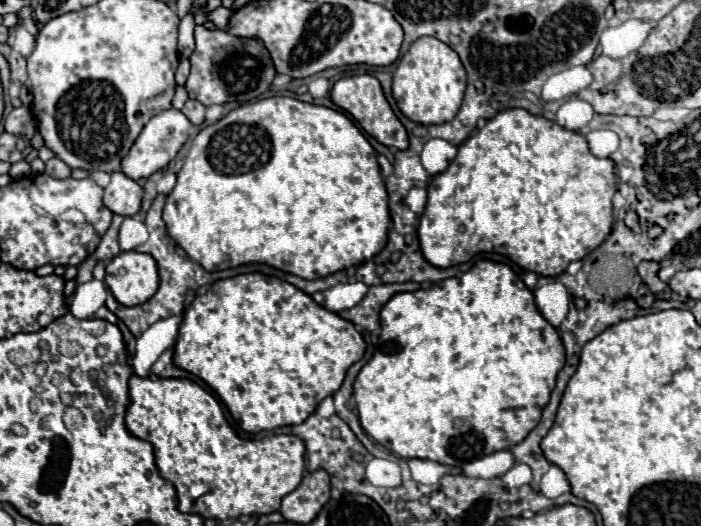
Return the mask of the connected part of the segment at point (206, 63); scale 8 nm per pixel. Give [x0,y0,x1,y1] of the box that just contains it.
[185,26,275,106]

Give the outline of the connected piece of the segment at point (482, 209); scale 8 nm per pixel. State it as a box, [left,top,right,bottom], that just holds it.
[417,108,617,276]

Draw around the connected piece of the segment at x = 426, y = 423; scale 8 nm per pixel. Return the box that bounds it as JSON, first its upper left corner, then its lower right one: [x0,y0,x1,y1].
[353,260,565,466]

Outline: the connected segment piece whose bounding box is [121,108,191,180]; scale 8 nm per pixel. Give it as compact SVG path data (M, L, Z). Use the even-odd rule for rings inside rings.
M169 108L169 110L163 110L161 114L153 116L145 124L145 128L137 136L137 140L133 142L129 154L121 160L121 172L133 180L139 180L139 178L149 178L153 172L165 168L175 158L175 154L181 150L181 146L185 144L185 140L189 136L189 128L191 128L191 122L187 120L187 116L181 110Z

